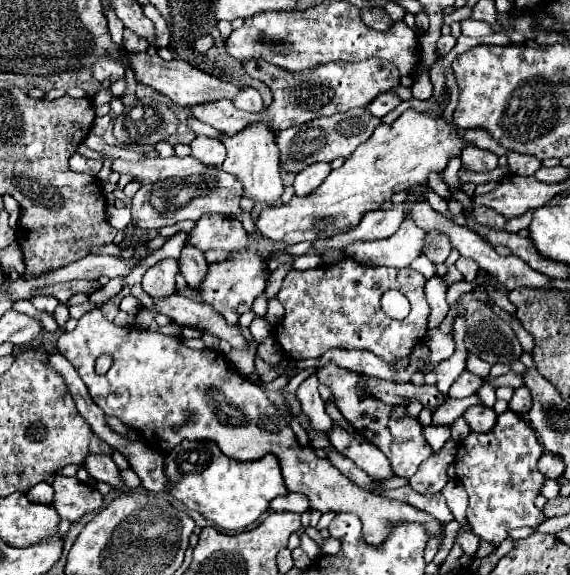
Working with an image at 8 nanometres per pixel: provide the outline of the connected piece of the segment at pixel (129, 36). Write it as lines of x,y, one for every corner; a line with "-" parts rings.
125,28
125,32
123,32
123,48
127,52
131,52
131,54
139,54
139,52
145,52
149,48
149,44
141,36
135,36
135,32

